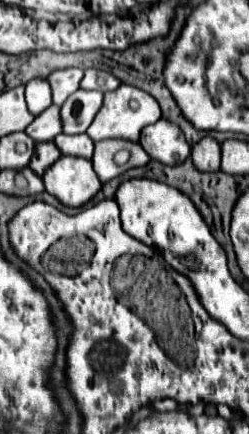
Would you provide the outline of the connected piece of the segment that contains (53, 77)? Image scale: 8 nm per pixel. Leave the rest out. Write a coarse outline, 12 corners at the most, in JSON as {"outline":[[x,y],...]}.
{"outline":[[59,69],[47,77],[53,103],[79,89],[83,69]]}

